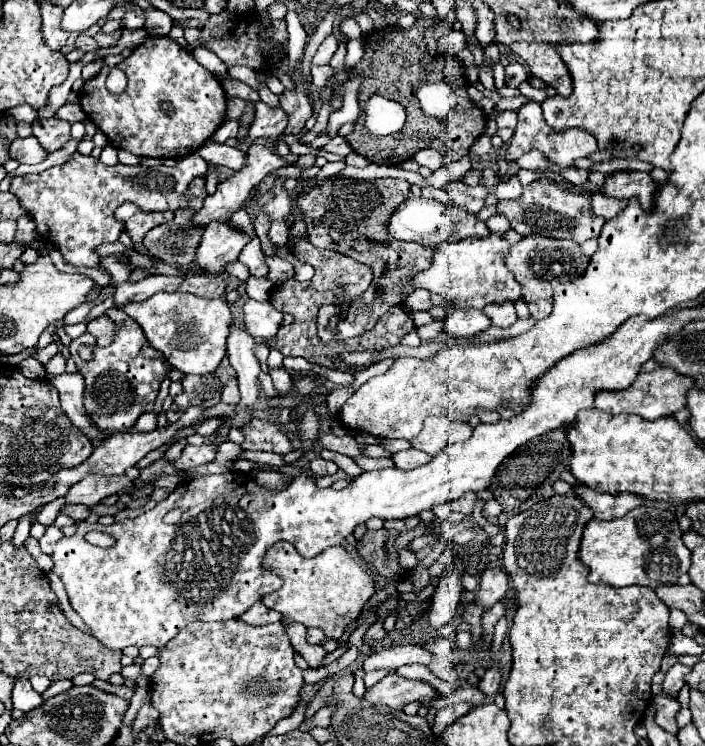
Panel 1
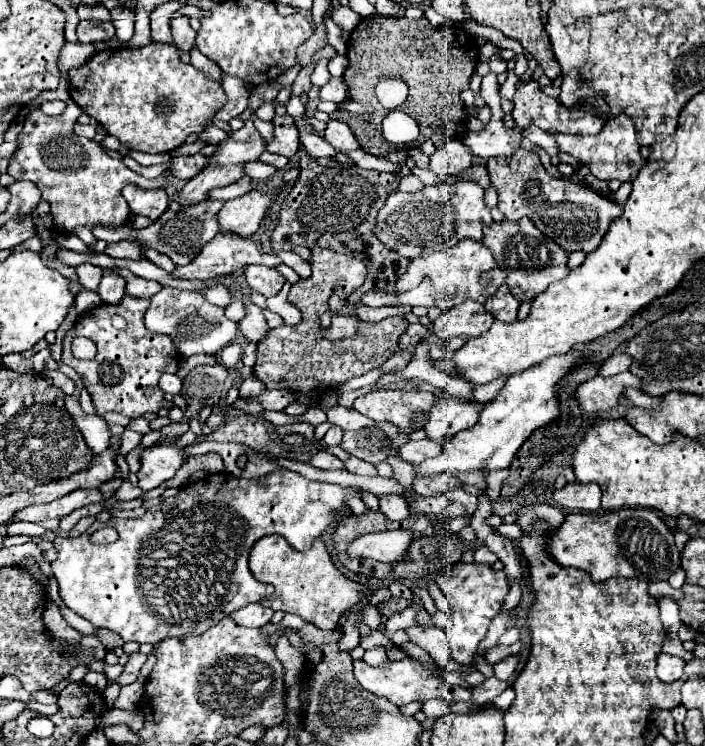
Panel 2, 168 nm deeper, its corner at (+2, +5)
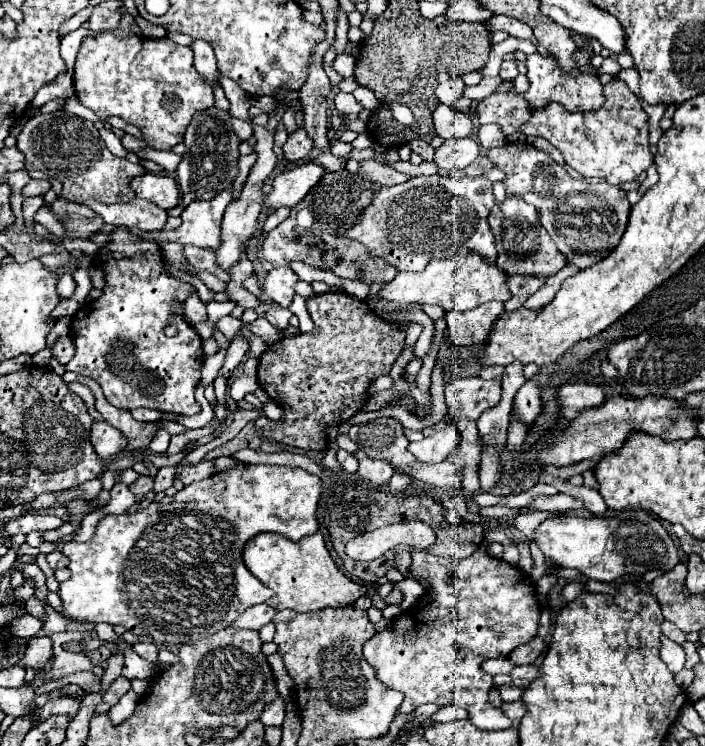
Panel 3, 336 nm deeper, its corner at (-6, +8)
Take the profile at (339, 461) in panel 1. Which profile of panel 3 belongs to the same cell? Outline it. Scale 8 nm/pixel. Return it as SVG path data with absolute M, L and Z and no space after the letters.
M358 450L354 456L356 456L358 462L360 462L356 474L358 474L362 480L366 480L366 482L370 482L370 484L374 484L374 486L382 486L382 484L386 484L386 482L392 478L394 468L392 468L388 462L372 460L372 458L368 458L364 452L360 452L360 450Z

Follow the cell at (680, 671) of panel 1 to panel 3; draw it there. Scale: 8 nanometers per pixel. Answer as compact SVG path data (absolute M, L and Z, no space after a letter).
M664 636L662 646L660 646L660 658L662 658L662 662L668 666L668 670L672 674L678 674L684 668L684 650L682 650L682 646L672 642L666 636Z

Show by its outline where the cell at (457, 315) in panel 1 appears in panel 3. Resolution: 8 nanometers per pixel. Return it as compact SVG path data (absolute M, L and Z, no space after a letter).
M484 302L468 312L456 310L446 312L444 319L449 340L456 346L482 344L488 338L494 320L502 312L504 312L502 302Z

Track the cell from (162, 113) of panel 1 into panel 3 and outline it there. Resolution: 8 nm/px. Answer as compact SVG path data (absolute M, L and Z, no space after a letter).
M126 13L116 32L94 34L96 38L86 38L82 42L76 58L76 66L74 66L76 98L102 120L110 116L118 116L128 124L136 124L142 130L144 140L150 148L172 150L176 144L184 140L184 132L192 116L196 112L202 112L214 106L212 86L202 82L200 74L192 64L192 50L188 46L180 46L170 38L136 36L132 31L133 23L133 17Z

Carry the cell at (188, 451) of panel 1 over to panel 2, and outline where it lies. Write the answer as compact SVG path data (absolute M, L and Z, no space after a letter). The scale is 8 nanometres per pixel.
M154 445L142 453L142 467L138 471L138 487L150 491L172 479L184 463L184 449L176 445Z

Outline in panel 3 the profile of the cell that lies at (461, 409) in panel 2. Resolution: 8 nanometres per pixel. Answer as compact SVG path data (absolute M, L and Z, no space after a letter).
M462 378L446 386L446 406L452 420L468 418L478 420L482 412L494 408L500 402L500 382Z

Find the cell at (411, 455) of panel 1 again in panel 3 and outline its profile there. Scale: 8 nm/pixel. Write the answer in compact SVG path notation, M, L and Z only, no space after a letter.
M448 424L444 430L428 436L420 442L410 442L408 450L420 462L444 462L458 444L460 444L460 432L458 432L456 424Z

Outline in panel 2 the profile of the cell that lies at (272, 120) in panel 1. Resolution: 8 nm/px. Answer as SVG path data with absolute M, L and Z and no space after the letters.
M246 119L244 127L238 129L238 131L232 131L228 135L228 139L224 143L220 143L220 151L216 155L212 155L212 161L208 165L208 169L204 169L202 173L198 173L196 177L192 177L184 189L178 193L178 203L182 205L196 205L196 203L202 203L204 199L208 199L208 193L212 189L218 189L218 187L226 187L226 185L232 185L236 183L244 171L242 171L242 163L248 163L248 161L256 161L260 157L260 153L264 151L266 143L262 139L262 135L256 131L252 119Z

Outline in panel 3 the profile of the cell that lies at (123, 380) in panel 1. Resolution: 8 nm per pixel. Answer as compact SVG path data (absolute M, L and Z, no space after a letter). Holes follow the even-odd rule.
M126 228L112 232L110 244L98 250L94 264L104 270L104 294L74 314L70 336L76 354L66 364L66 370L94 378L102 386L106 400L122 410L144 406L186 416L198 414L200 404L194 400L194 390L204 362L202 340L186 320L168 312L168 304L174 298L186 300L192 286L170 278L164 272L160 248L140 240ZM168 324L178 328L174 338L164 334Z

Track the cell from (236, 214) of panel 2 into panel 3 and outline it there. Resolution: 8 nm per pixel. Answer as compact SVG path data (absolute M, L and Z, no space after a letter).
M312 162L278 174L272 182L272 192L262 198L262 206L292 208L296 202L300 202L308 194L308 190L320 180L322 174L324 170Z

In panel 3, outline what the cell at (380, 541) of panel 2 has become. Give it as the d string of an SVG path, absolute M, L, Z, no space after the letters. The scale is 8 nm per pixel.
M418 520L406 522L406 524L404 522L392 524L392 526L378 528L374 532L360 534L346 544L346 554L352 560L372 561L400 544L414 546L410 572L414 578L426 578L432 588L426 592L426 598L422 598L416 604L416 608L394 618L388 632L378 632L364 644L364 658L376 670L376 678L380 678L382 684L394 690L400 690L404 694L400 712L412 712L420 704L428 704L428 702L434 702L438 706L456 704L470 712L470 722L478 728L484 728L484 730L508 728L512 722L502 714L502 710L496 710L488 702L488 694L492 688L492 676L482 672L480 664L488 658L506 658L516 646L536 636L540 610L538 610L538 596L536 596L534 584L530 584L528 574L506 564L504 560L490 558L484 550L476 550L470 558L462 558L462 560L432 556L430 552L426 552L426 548L434 544L434 530L428 524L418 522Z

